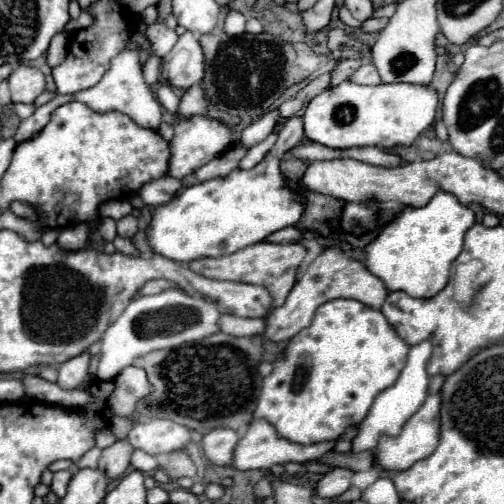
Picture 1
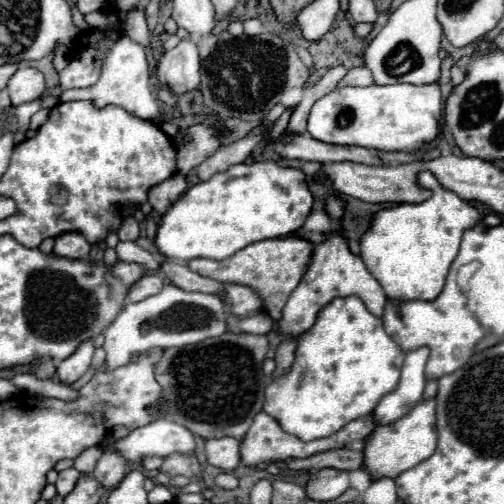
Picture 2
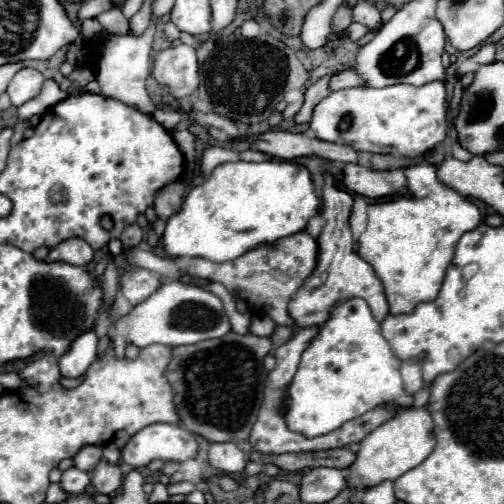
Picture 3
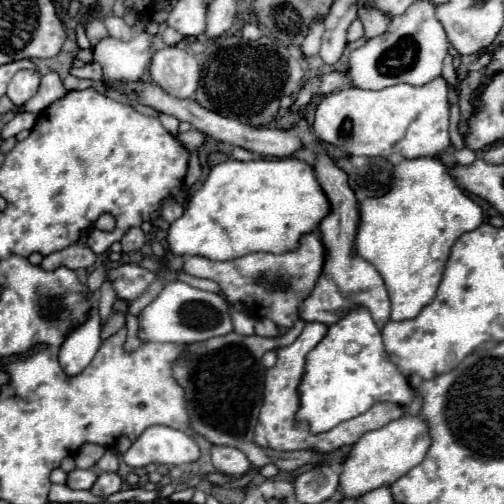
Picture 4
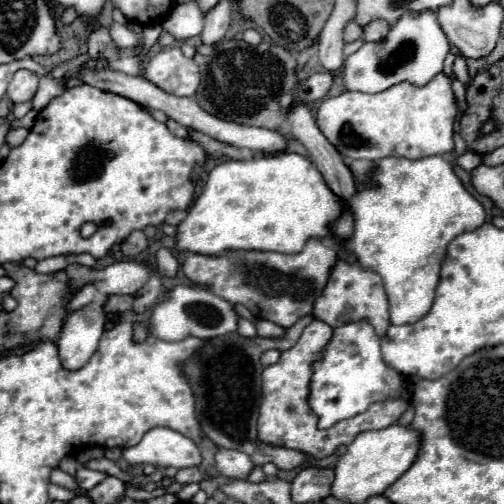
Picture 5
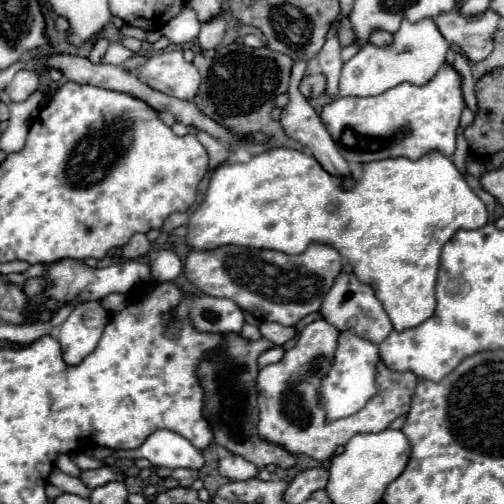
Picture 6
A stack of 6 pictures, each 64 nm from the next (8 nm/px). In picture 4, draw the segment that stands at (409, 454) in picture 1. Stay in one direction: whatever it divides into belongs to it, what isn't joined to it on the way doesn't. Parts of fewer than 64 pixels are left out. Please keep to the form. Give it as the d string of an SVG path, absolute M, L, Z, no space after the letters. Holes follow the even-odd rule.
M410 414L392 420L380 430L366 432L352 446L346 462L342 464L338 492L346 498L360 498L370 490L394 484L400 476L404 476L408 470L412 470L416 464L424 460L430 444L432 438L428 432L428 424L420 416L410 416Z

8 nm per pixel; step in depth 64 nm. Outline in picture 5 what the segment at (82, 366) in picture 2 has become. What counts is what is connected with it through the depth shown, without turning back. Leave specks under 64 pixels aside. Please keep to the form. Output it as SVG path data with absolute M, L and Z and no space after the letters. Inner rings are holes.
M88 304L72 312L58 338L60 362L66 370L80 370L96 352L104 332L106 314L100 304Z

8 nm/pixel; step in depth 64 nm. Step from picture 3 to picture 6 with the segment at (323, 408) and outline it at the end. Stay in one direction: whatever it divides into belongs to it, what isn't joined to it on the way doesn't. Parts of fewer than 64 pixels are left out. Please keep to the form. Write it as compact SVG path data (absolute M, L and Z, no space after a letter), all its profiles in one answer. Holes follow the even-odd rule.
M342 330L338 336L338 348L332 362L332 368L324 376L320 384L320 406L326 412L326 420L338 420L356 414L360 408L366 406L366 402L376 396L376 366L380 362L378 346L362 336L356 336L354 332Z

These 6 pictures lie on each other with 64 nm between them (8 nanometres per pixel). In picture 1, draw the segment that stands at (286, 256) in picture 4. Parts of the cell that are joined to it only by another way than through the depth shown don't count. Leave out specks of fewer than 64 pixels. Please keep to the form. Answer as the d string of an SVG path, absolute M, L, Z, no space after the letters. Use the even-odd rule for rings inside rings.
M258 242L258 244L246 246L228 256L194 260L194 262L190 262L190 268L192 268L192 272L196 272L200 276L208 276L212 280L234 280L234 282L266 286L270 290L270 294L274 296L274 306L280 306L294 286L296 270L302 264L304 256L306 256L306 248L302 244L262 244L262 242Z

